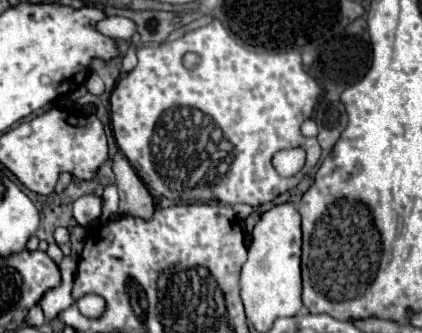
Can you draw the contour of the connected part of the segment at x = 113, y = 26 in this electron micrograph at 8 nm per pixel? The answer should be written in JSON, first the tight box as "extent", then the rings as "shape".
{"extent":[96,17,136,39],"shape":[[[106,17],[96,25],[96,29],[114,39],[130,39],[136,33],[136,23],[126,17]]]}

